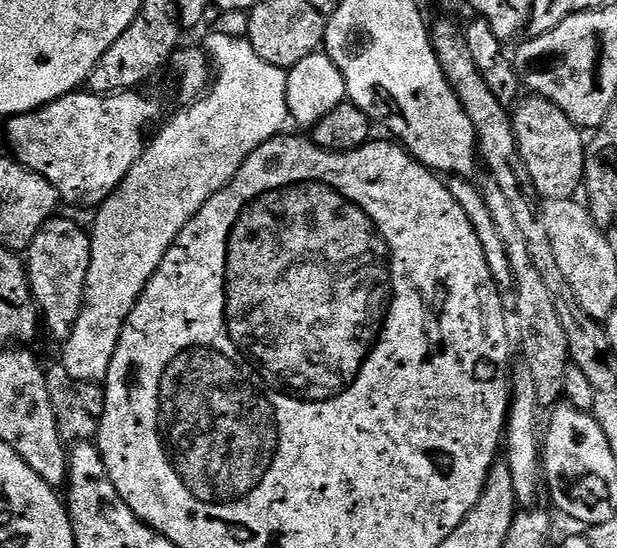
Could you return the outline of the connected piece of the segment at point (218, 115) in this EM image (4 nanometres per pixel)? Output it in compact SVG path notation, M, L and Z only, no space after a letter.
M216 32L209 38L206 51L218 69L210 91L189 103L188 109L178 113L153 140L151 137L130 174L126 174L119 188L99 205L95 213L96 225L90 228L92 257L86 278L84 305L74 322L72 332L62 344L62 363L70 378L77 382L92 386L108 379L110 362L114 358L114 350L118 350L122 330L138 298L178 234L214 193L221 192L236 177L244 159L267 140L281 135L285 131L284 123L289 123L286 100L288 72L285 69L270 66L270 62L262 62L254 46L250 46L243 35L227 36L224 32Z

